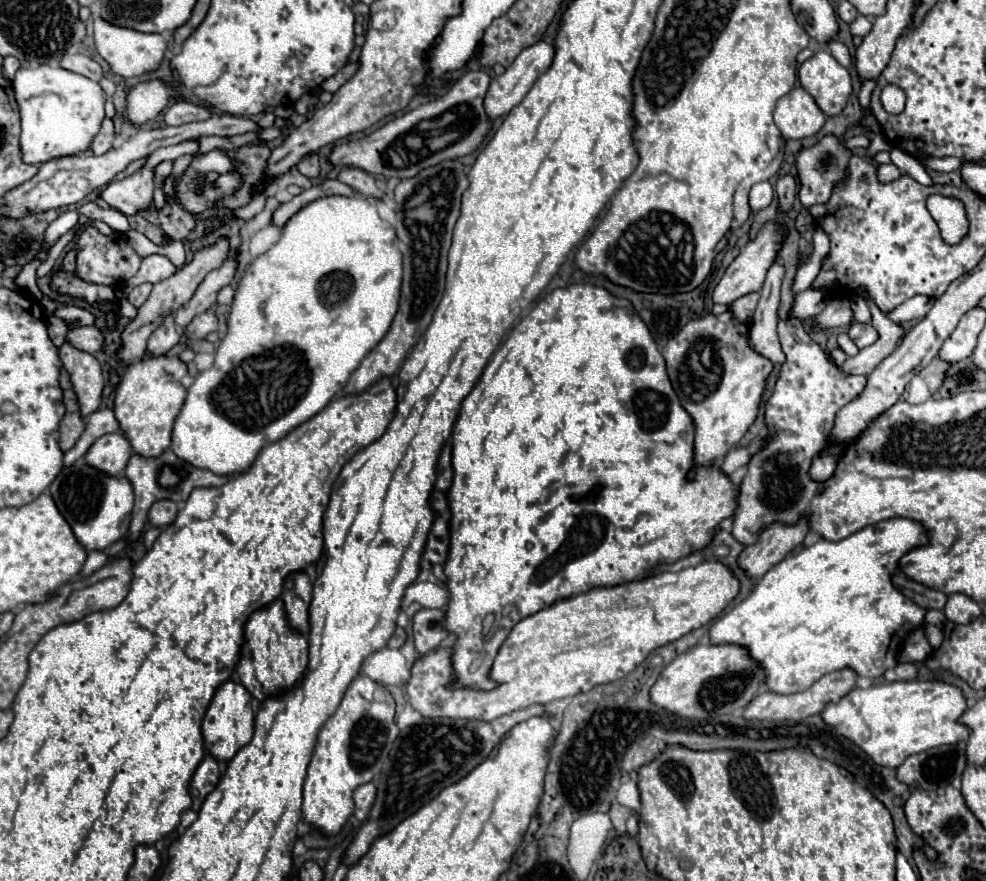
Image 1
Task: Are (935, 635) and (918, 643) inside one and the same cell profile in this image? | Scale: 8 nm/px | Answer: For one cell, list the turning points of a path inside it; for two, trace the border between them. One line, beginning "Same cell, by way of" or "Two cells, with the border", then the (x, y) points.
Two cells, with the border (924, 626), (926, 636), (928, 637), (928, 642), (930, 643), (930, 646), (933, 648), (933, 651)

